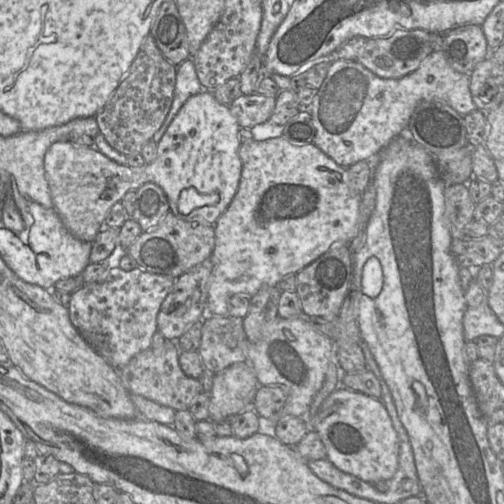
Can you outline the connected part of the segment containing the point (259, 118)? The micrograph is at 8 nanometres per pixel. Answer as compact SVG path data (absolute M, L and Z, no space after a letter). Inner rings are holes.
M241 95L232 102L230 111L240 127L251 129L270 120L275 104L276 96Z

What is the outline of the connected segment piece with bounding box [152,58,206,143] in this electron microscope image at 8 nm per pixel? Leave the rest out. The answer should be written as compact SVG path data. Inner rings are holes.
M191 58L184 60L176 67L176 81L173 101L161 128L154 134L152 140L158 143L168 126L178 114L185 102L193 95L206 90L200 83Z

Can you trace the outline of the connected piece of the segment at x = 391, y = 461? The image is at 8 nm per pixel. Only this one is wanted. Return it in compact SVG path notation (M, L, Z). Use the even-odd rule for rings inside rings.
M339 386L319 407L312 419L312 428L319 434L326 447L326 458L339 470L372 484L390 480L395 475L399 463L399 438L381 399Z

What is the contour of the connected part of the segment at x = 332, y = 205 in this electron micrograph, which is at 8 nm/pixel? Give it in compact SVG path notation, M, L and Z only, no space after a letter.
M283 137L263 141L252 139L251 141L241 143L238 154L242 163L242 171L237 192L225 212L214 224L215 246L210 258L213 270L210 277L206 318L210 318L212 315L215 317L232 317L228 315L229 300L231 297L238 294L254 296L265 286L277 286L286 276L296 275L303 268L326 253L332 246L336 244L349 244L357 234L361 195L350 188L347 168L339 166L313 143L296 146Z

